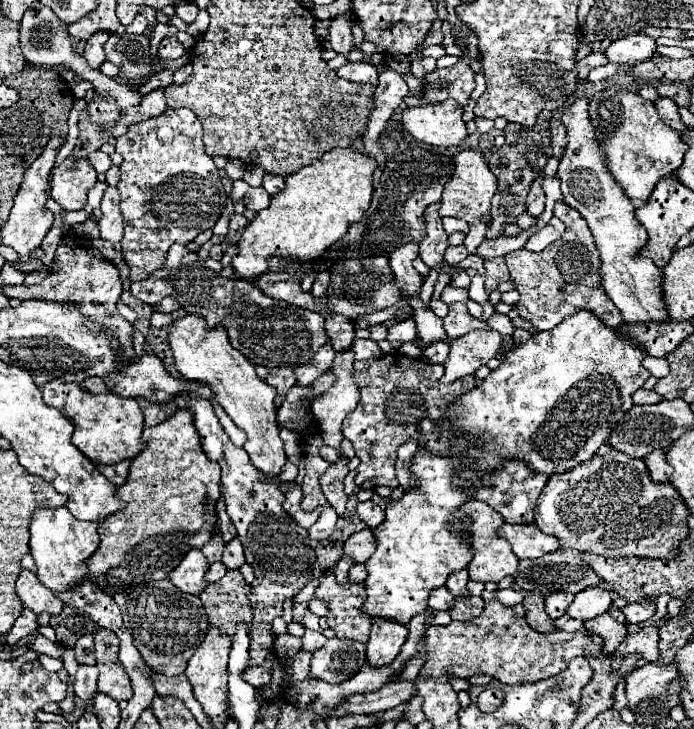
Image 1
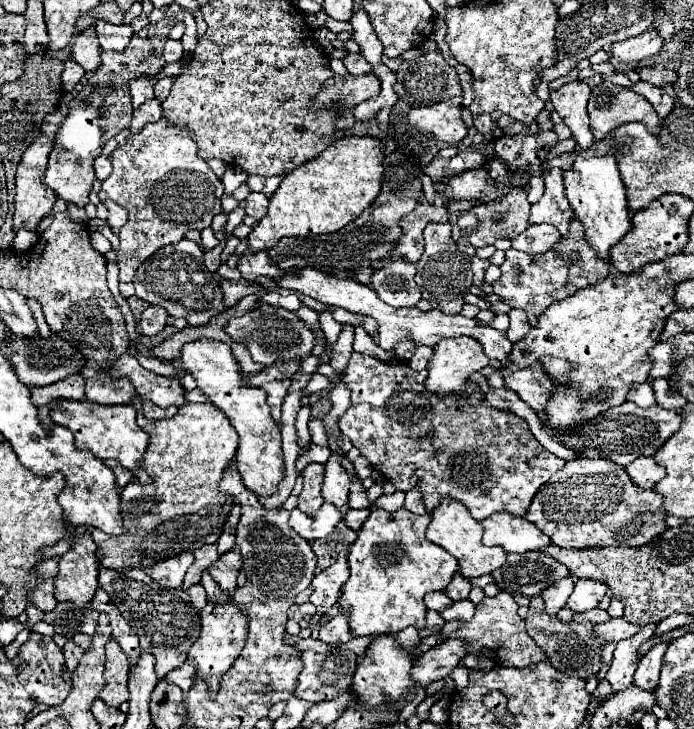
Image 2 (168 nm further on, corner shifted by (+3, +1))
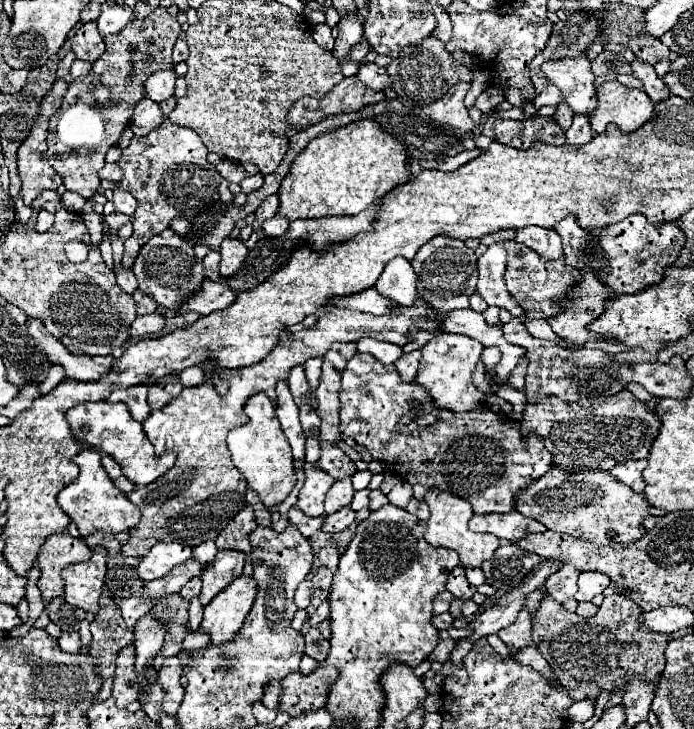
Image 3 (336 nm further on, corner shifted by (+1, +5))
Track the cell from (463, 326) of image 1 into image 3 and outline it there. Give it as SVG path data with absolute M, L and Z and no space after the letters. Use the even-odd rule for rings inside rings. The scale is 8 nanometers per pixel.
M438 236L432 238L428 244L424 244L418 250L418 274L426 274L426 278L418 276L418 296L424 298L432 308L436 308L438 312L450 312L450 310L458 310L458 308L470 308L468 298L470 294L476 290L476 280L478 280L478 270L476 270L476 254L462 242L462 240L454 240L448 236Z

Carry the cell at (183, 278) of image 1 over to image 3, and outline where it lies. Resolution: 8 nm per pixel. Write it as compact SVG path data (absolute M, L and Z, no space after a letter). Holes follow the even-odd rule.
M166 228L158 236L150 238L150 242L146 242L146 246L142 246L142 250L138 252L138 258L134 260L132 272L138 278L138 288L146 296L156 300L160 308L174 308L174 304L184 302L206 280L202 262L196 260L196 256L194 256L194 248L188 242L184 242L170 228Z

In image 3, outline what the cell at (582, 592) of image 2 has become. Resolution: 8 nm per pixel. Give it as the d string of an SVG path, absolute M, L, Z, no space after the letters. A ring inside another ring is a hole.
M580 572L578 576L578 592L576 592L576 600L578 602L590 602L596 594L602 594L602 590L606 586L610 586L610 578L602 572Z

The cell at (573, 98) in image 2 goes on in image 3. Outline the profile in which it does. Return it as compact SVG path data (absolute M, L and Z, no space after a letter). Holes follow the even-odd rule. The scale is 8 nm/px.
M586 56L548 60L542 64L546 78L562 90L564 102L576 114L592 114L596 106L594 74L590 70L590 60Z

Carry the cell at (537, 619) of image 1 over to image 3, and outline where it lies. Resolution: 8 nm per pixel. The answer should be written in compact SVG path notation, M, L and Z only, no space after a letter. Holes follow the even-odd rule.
M622 594L604 598L600 612L592 618L582 618L576 612L568 612L554 598L546 596L532 618L532 640L540 654L548 660L552 672L560 684L570 690L570 698L598 700L602 692L612 694L618 680L628 686L634 678L644 682L656 682L666 666L664 650L670 640L668 634L642 630L638 618L644 610Z

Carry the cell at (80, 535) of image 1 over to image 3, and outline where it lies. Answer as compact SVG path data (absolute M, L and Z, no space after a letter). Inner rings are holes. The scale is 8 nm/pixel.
M98 546L94 548L92 558L88 562L72 564L62 570L64 600L74 608L98 614L100 610L98 598L104 586L104 576L106 576L106 550Z

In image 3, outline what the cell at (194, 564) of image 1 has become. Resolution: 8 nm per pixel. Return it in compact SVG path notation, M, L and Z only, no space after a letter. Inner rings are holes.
M158 542L138 564L138 576L142 580L156 580L166 576L174 566L186 562L192 556L192 548L180 542Z

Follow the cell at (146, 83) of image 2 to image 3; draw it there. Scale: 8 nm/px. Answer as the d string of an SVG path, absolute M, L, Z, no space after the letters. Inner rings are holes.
M164 70L164 72L156 72L146 80L146 96L154 102L164 102L174 94L176 88L176 74L174 70Z

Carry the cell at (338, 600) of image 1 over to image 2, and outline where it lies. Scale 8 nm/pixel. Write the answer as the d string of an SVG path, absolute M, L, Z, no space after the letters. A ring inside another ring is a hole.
M340 612L330 622L320 626L318 638L326 644L346 644L346 642L350 642L354 636L352 636L350 626L348 626L348 614Z

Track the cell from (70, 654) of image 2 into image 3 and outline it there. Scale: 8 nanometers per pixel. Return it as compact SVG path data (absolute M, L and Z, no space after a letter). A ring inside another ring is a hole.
M62 632L58 636L58 644L64 652L78 652L82 648L80 644L80 634L78 632Z

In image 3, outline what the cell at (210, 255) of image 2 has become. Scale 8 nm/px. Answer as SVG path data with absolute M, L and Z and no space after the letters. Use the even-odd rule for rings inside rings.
M208 252L208 256L204 258L204 274L208 280L220 280L220 272L218 272L218 262L220 262L220 252Z

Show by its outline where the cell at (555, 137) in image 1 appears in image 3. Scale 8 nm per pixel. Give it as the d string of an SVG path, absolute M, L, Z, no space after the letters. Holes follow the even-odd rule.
M566 102L558 104L554 118L556 118L556 122L560 124L560 128L562 128L562 130L568 130L568 128L572 126L572 116L574 116L574 112L570 110L570 106L566 106Z

